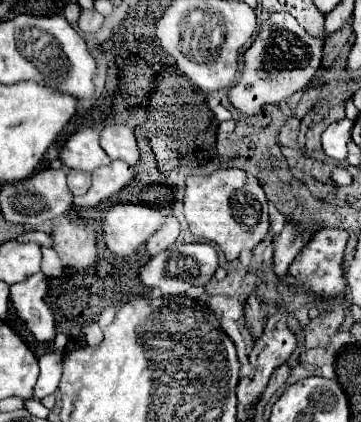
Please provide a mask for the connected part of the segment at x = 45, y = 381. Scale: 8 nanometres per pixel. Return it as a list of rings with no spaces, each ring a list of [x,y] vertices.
[[[45,353],[39,357],[39,381],[35,385],[35,397],[43,399],[45,395],[55,393],[55,389],[59,387],[61,381],[61,359],[55,353]]]

